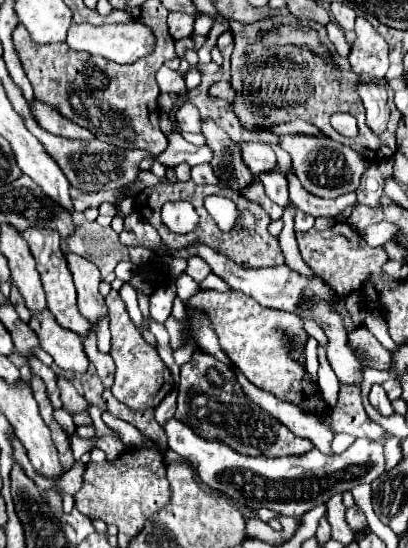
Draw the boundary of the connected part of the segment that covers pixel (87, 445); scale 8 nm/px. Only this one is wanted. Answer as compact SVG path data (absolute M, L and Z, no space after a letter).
M71 437L69 443L71 443L71 451L73 451L73 457L79 459L83 453L89 453L93 447L95 447L95 439L79 439L79 437Z

